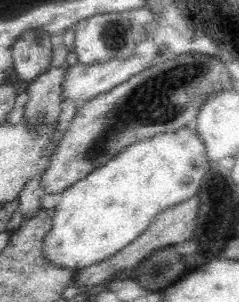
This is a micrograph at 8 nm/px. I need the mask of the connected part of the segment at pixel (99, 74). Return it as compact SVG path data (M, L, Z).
M155 39L142 41L135 48L135 52L126 59L113 59L102 64L74 64L67 68L64 80L61 82L61 96L67 103L76 102L80 105L96 98L98 94L106 93L119 84L126 82L132 75L146 70L159 55L160 42Z

